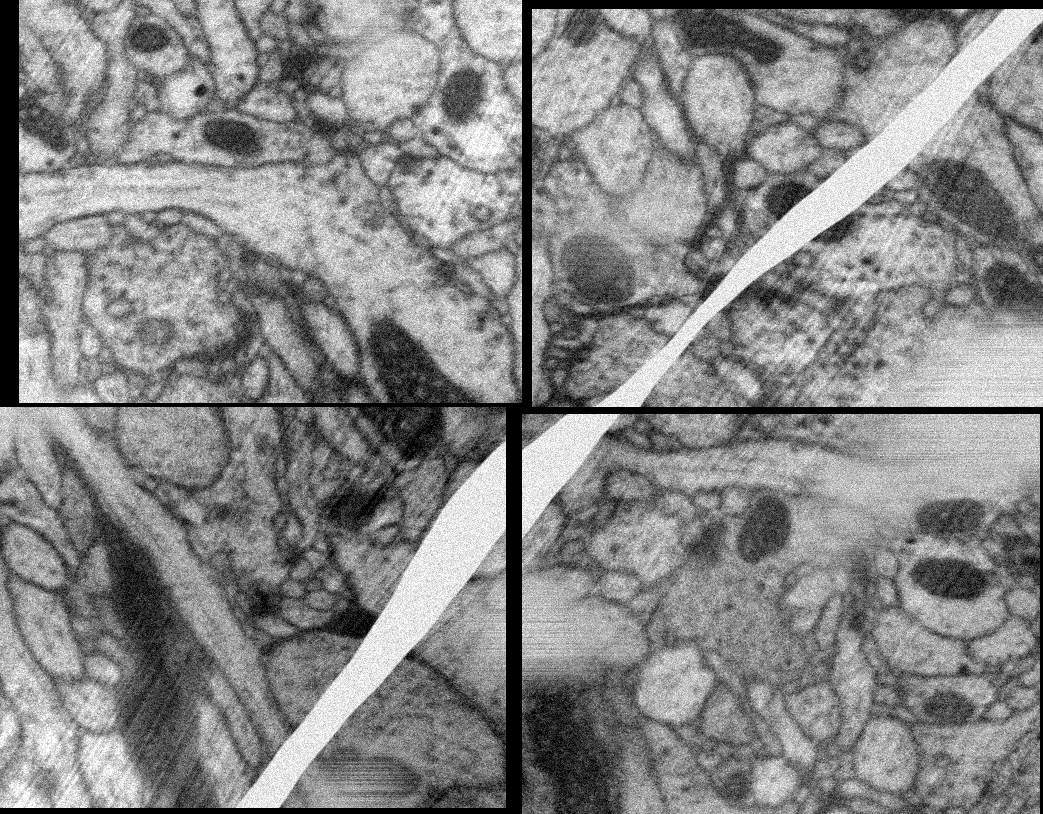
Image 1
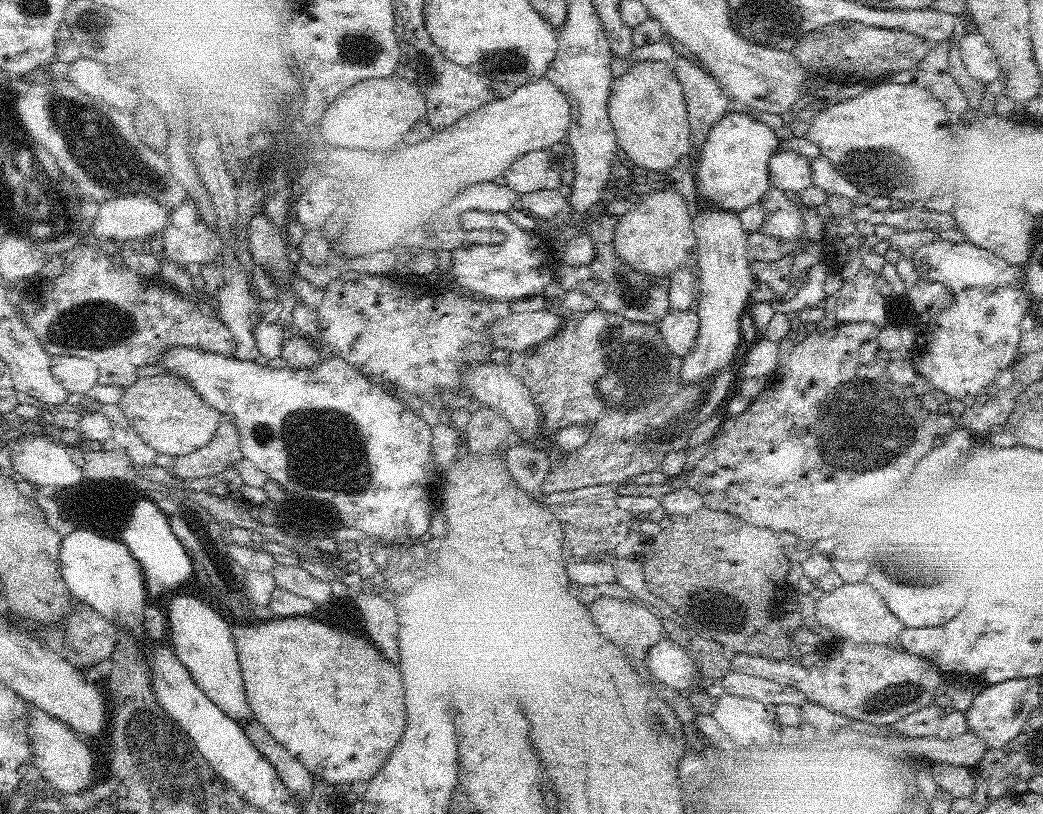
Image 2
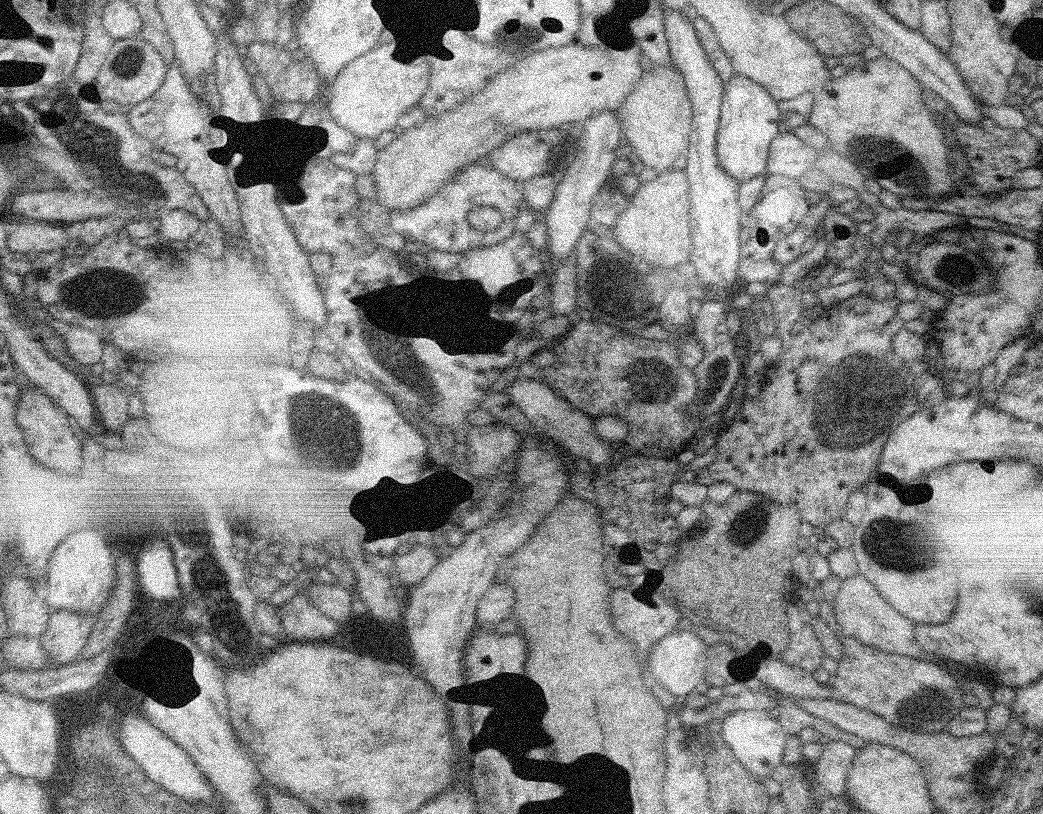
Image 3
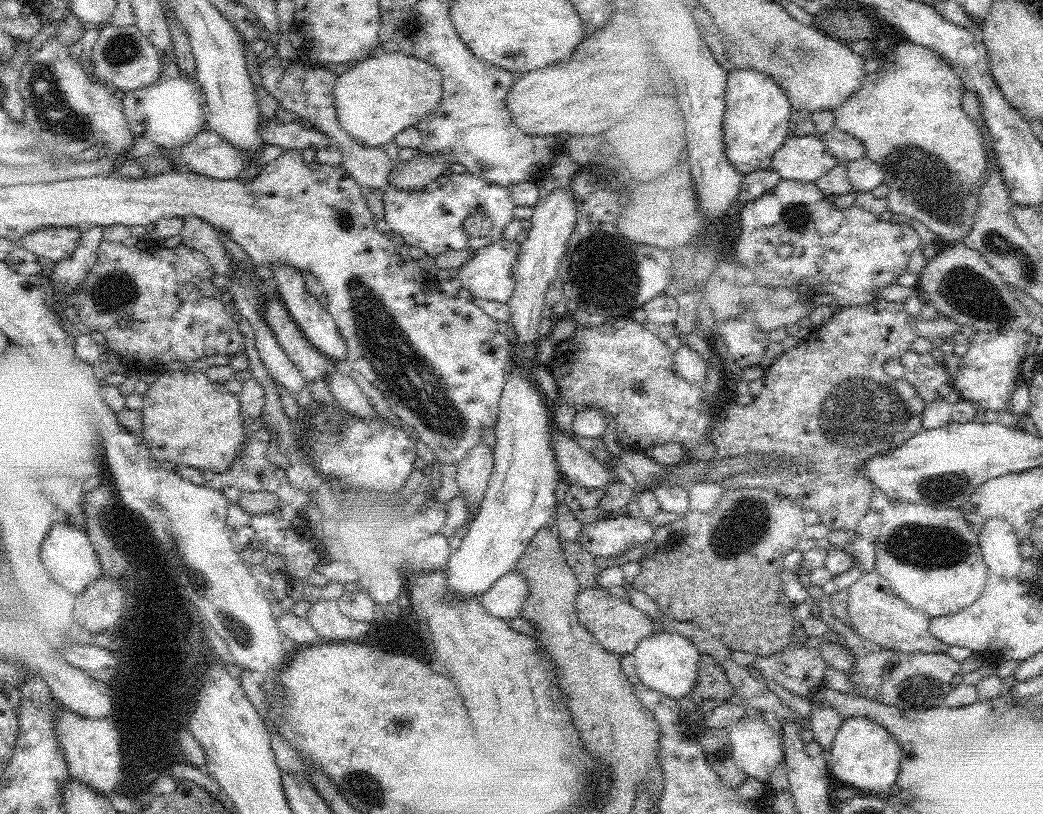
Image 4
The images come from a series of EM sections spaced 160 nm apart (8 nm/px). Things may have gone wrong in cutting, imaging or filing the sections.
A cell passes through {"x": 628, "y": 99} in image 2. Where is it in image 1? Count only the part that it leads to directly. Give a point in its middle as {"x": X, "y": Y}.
{"x": 613, "y": 153}

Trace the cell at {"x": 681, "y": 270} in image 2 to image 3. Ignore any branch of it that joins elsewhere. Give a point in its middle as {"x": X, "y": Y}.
{"x": 675, "y": 308}

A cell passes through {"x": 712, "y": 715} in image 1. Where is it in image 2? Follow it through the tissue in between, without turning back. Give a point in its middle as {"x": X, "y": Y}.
{"x": 712, "y": 657}

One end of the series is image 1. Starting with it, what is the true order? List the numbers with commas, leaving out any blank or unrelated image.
1, 4, 3, 2

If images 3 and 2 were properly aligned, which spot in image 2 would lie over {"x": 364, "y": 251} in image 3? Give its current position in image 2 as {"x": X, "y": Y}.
{"x": 360, "y": 258}

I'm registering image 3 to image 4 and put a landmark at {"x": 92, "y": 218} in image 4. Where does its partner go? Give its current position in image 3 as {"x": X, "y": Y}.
{"x": 99, "y": 224}

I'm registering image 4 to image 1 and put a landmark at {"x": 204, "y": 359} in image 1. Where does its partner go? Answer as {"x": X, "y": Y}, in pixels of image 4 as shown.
{"x": 209, "y": 366}

